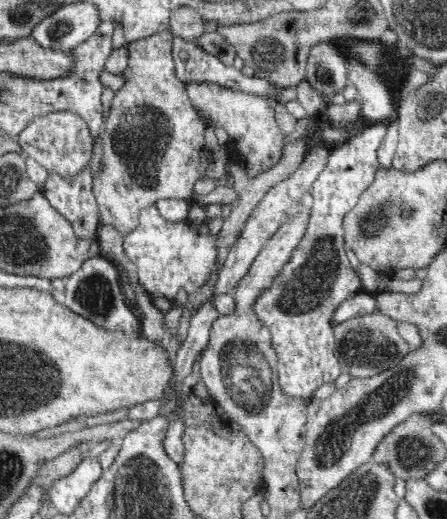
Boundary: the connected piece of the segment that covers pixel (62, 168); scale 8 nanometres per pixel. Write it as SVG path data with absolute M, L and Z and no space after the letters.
M55 111L36 118L16 140L25 155L42 165L49 174L57 173L68 179L76 173L81 173L92 161L92 134L88 124L80 115L72 111Z

